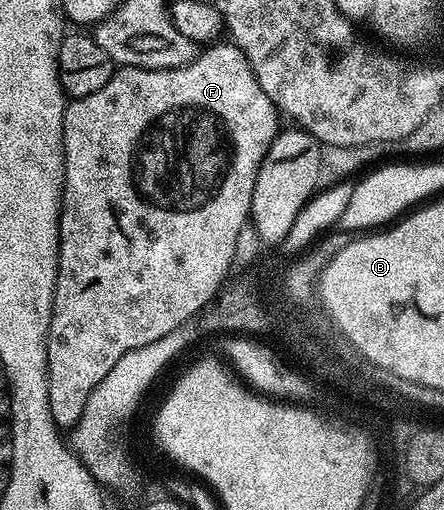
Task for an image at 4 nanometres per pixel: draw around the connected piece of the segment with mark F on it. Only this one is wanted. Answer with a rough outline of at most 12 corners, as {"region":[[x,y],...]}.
{"region":[[215,43],[64,110],[48,406],[227,283],[280,113]]}

